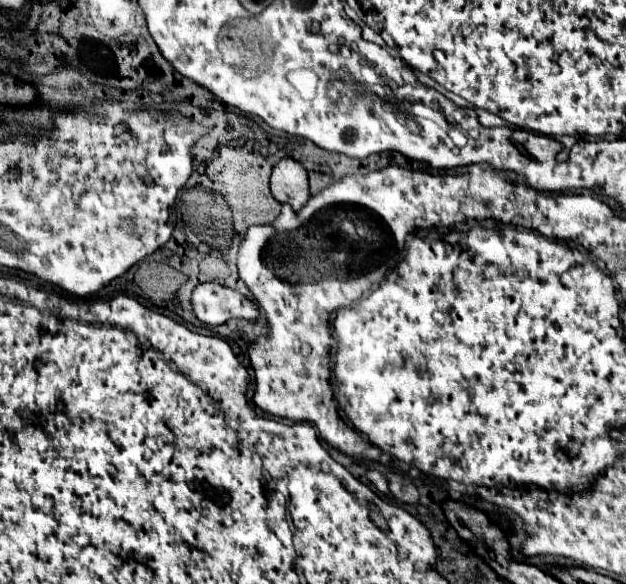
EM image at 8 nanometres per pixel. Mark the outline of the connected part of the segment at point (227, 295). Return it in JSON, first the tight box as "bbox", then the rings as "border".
{"bbox":[191,282,259,326],"border":[[[203,282],[195,286],[191,306],[195,316],[209,326],[219,326],[231,318],[255,320],[259,314],[251,300],[219,282]]]}

